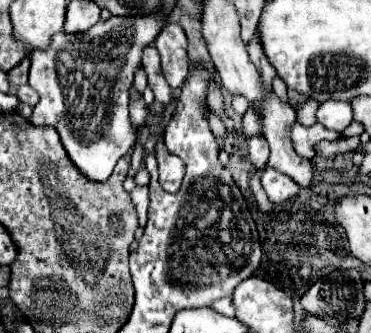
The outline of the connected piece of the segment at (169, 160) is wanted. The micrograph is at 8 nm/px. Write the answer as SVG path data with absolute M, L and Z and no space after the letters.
M158 139L156 147L154 147L154 157L158 159L158 167L160 167L160 185L168 193L176 193L184 179L184 161L180 157L168 153L164 139Z

